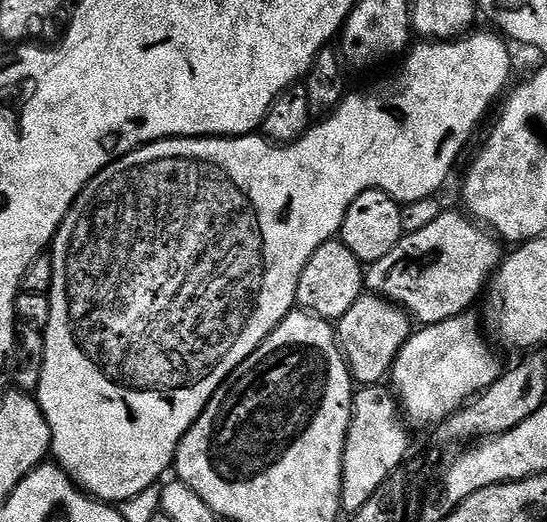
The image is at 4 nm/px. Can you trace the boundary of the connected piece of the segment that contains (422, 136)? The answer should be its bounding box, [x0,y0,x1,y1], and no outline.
[35,32,513,503]

